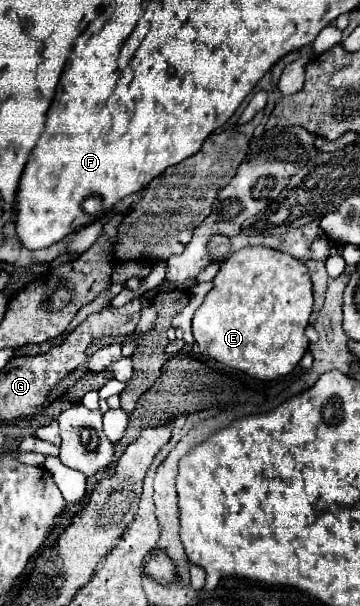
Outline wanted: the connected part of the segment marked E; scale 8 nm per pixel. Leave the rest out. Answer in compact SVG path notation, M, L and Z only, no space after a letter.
M244 247L222 263L218 275L214 277L214 289L206 295L204 303L194 313L192 333L200 353L254 379L272 381L288 375L306 353L308 339L304 331L310 323L312 305L314 299L310 273L302 261L268 247Z

